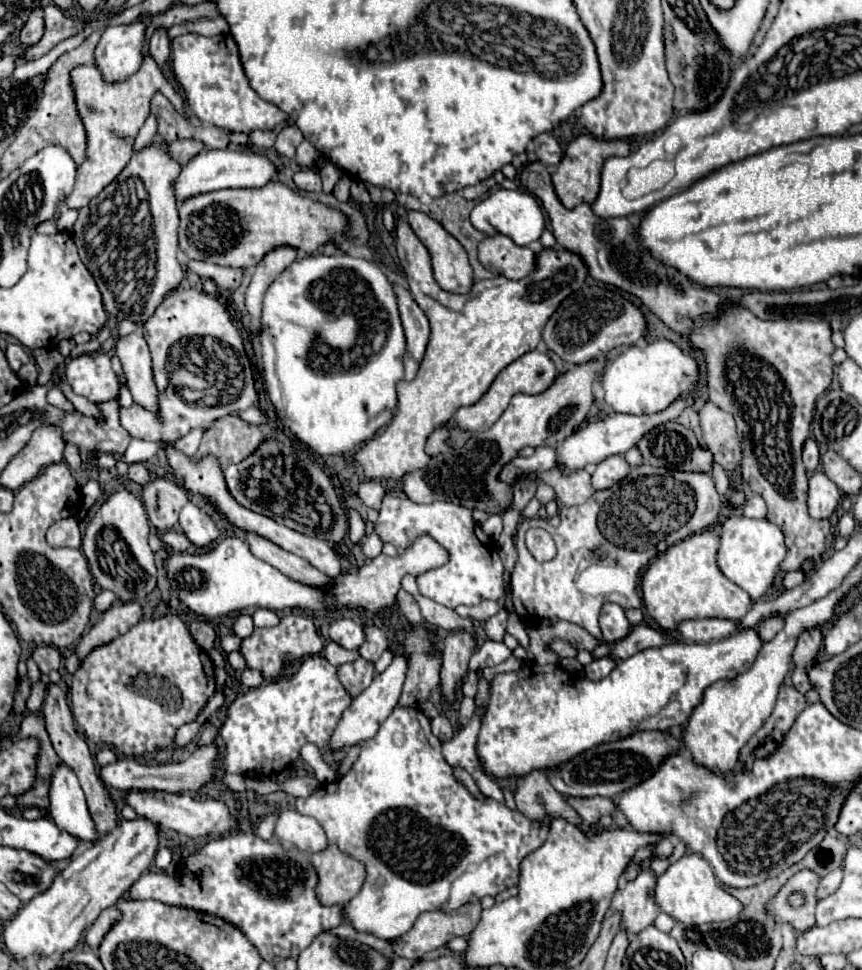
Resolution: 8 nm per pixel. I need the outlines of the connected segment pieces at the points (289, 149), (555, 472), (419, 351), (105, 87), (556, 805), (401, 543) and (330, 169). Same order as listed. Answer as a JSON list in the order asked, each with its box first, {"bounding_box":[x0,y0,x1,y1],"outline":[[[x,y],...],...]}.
[{"bounding_box":[274,126,304,160],"outline":[[[286,126],[286,128],[278,134],[274,148],[278,150],[278,154],[282,154],[282,156],[286,156],[286,158],[292,160],[292,158],[296,156],[298,144],[300,144],[302,140],[304,140],[304,136],[302,136],[302,132],[300,132],[296,126]]]},{"bounding_box":[542,468,594,506],"outline":[[[552,468],[542,480],[554,488],[558,504],[562,506],[584,504],[594,494],[590,486],[590,474],[586,470],[578,470],[574,476],[562,476],[558,468]]]},{"bounding_box":[394,286,430,380],"outline":[[[394,286],[394,292],[398,296],[398,308],[400,308],[400,318],[402,318],[402,326],[404,326],[404,334],[406,334],[406,356],[404,356],[404,378],[406,380],[414,380],[420,360],[424,358],[424,350],[428,344],[428,336],[430,336],[430,328],[428,328],[428,318],[426,314],[418,308],[418,304],[414,302],[414,298],[410,296],[410,292],[406,288]]]},{"bounding_box":[64,54,174,210],"outline":[[[144,54],[140,70],[122,84],[110,84],[102,80],[96,66],[74,66],[70,72],[70,86],[74,92],[74,102],[86,130],[86,158],[76,174],[76,186],[72,194],[64,200],[70,208],[80,210],[94,196],[98,196],[130,162],[134,140],[150,114],[150,100],[156,92],[174,90],[162,76],[160,68],[152,58]]]},{"bounding_box":[514,770,580,826],"outline":[[[538,770],[516,778],[514,802],[516,810],[520,810],[524,816],[530,816],[532,820],[540,820],[544,814],[550,814],[552,818],[564,818],[576,826],[580,824],[578,814],[564,802],[562,794],[556,792],[546,776]]]},{"bounding_box":[376,494,504,608],"outline":[[[384,494],[382,508],[376,522],[376,534],[382,542],[394,544],[396,548],[408,548],[416,538],[428,534],[434,538],[448,554],[448,562],[440,568],[428,570],[416,578],[420,594],[432,598],[434,602],[456,608],[456,606],[476,606],[482,600],[502,600],[504,596],[504,566],[498,556],[498,548],[494,550],[492,538],[484,534],[484,530],[472,518],[474,510],[464,504],[454,502],[432,502],[432,504],[416,504],[408,498]]]},{"bounding_box":[320,162,340,194],"outline":[[[328,162],[320,172],[324,172],[324,192],[326,192],[326,194],[330,194],[330,192],[332,192],[332,188],[334,188],[334,184],[336,184],[336,182],[338,182],[338,178],[340,178],[340,170],[338,170],[338,166],[336,166],[336,164]]]}]

